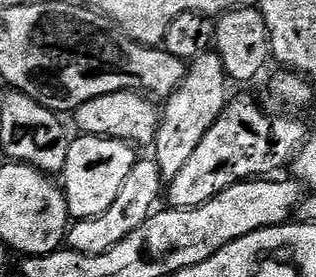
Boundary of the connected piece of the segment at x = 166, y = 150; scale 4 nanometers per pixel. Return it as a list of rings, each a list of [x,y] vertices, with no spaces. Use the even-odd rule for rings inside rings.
[[[208,53],[190,60],[186,78],[165,101],[159,131],[155,134],[153,158],[161,169],[164,180],[170,181],[177,177],[177,173],[181,173],[181,168],[189,162],[189,157],[197,150],[197,145],[201,145],[205,133],[213,129],[217,117],[221,117],[229,102],[227,86],[227,70],[218,53]]]

